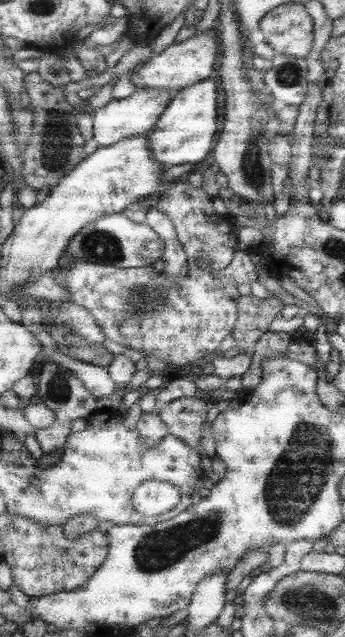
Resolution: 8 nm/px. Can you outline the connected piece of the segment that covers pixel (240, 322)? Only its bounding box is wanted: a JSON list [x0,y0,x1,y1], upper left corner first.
[231,293,284,352]

